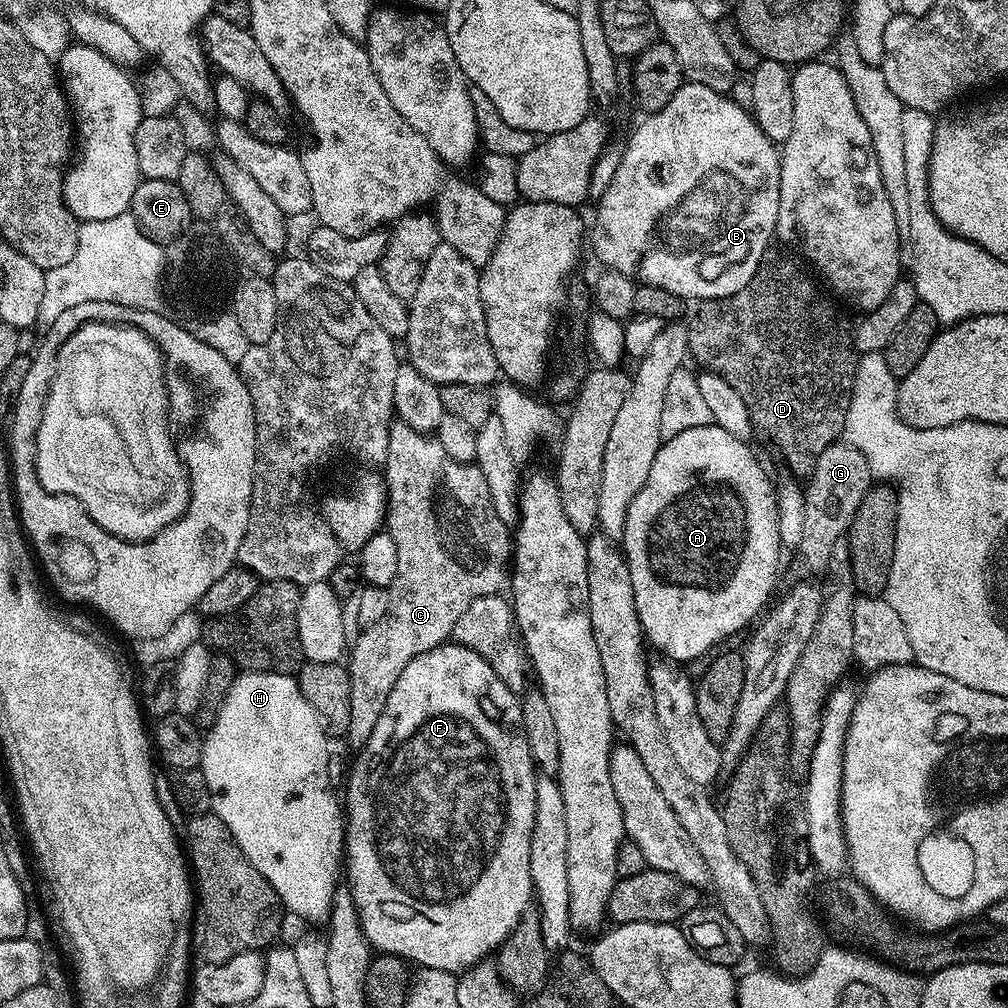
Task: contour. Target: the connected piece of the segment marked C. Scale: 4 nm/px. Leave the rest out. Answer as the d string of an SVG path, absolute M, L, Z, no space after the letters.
M393 423L383 460L382 475L384 486L388 489L386 531L397 544L397 574L390 587L389 609L385 616L365 627L356 645L352 644L350 648L353 660L353 664L350 664L350 706L356 714L380 713L402 670L406 670L410 662L418 658L418 654L437 651L453 635L455 623L472 602L499 593L503 584L505 587L514 547L509 525L504 524L495 513L482 470L475 462L463 464L450 458L435 435L414 430L414 426L409 424Z

